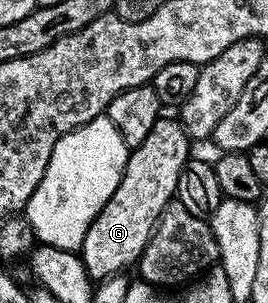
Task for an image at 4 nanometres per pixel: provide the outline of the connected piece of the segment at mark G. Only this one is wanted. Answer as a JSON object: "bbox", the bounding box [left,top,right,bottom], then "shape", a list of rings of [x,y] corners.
{"bbox":[80,117,192,281],"shape":[[[159,117],[156,125],[152,125],[152,133],[148,133],[140,146],[127,154],[120,185],[116,185],[110,200],[90,223],[80,248],[80,256],[87,274],[94,281],[125,272],[125,267],[133,268],[137,264],[160,213],[175,198],[180,169],[184,169],[186,160],[192,155],[192,140],[177,118],[166,118]]]}

